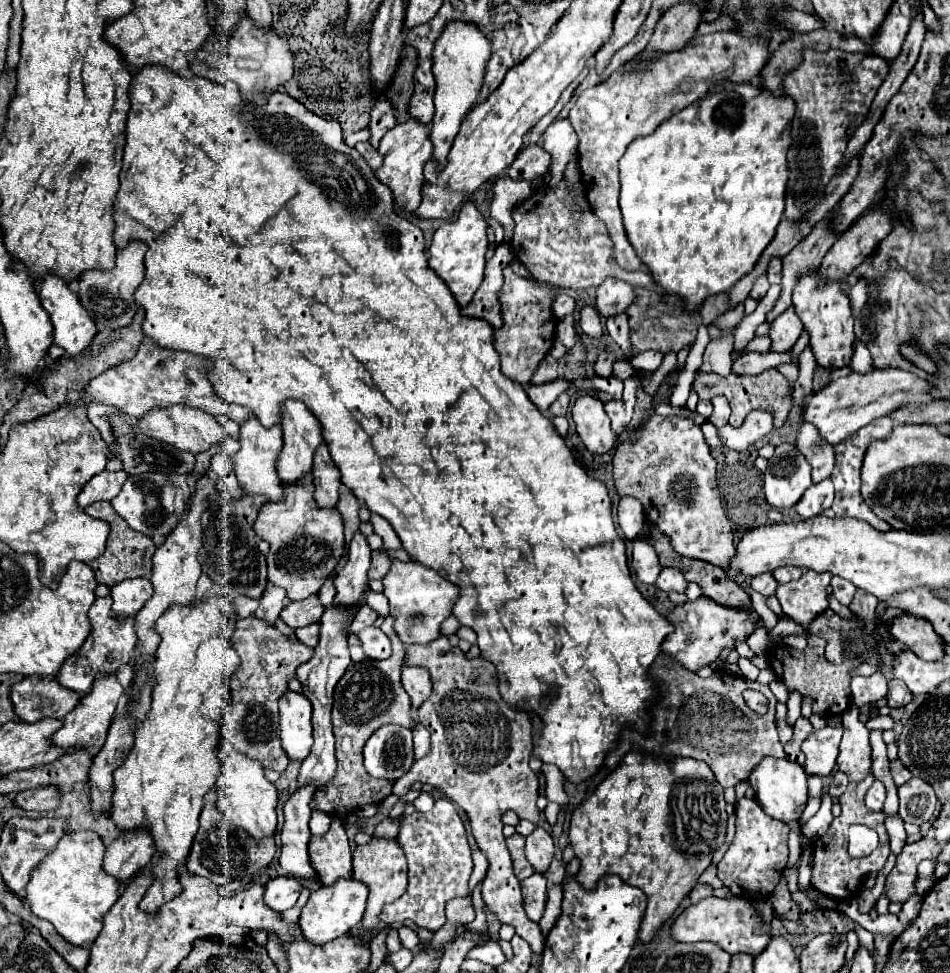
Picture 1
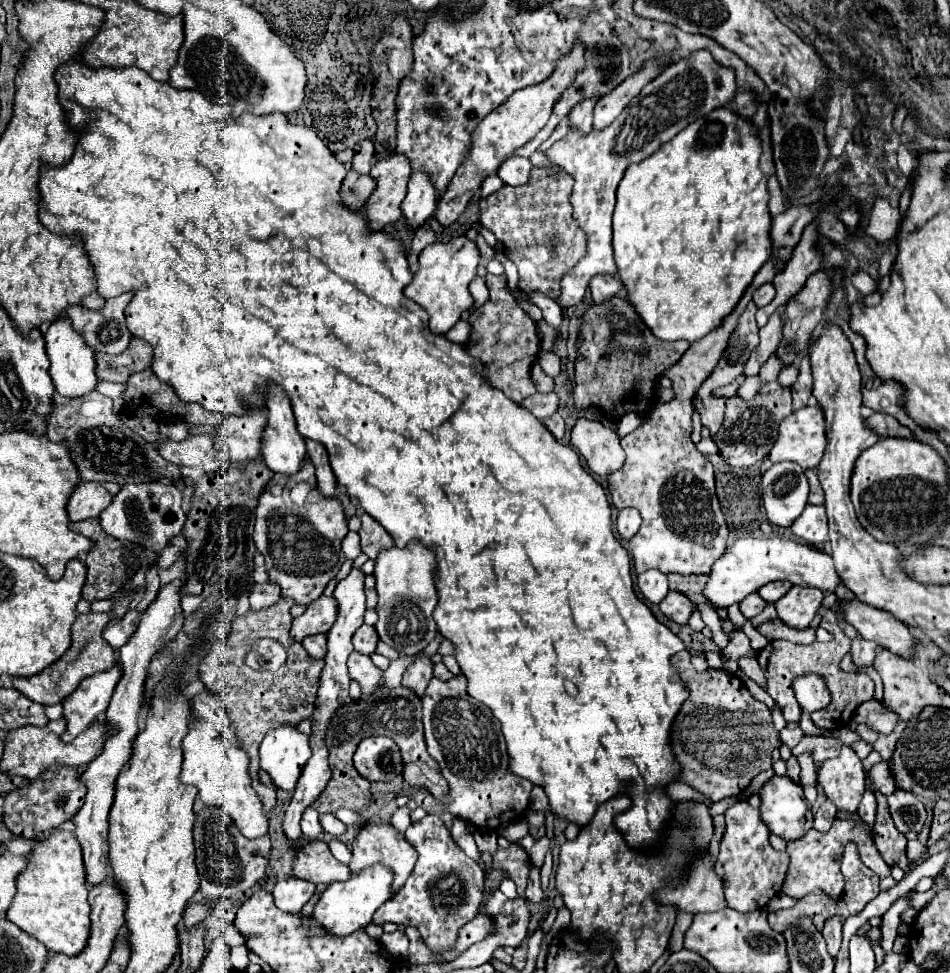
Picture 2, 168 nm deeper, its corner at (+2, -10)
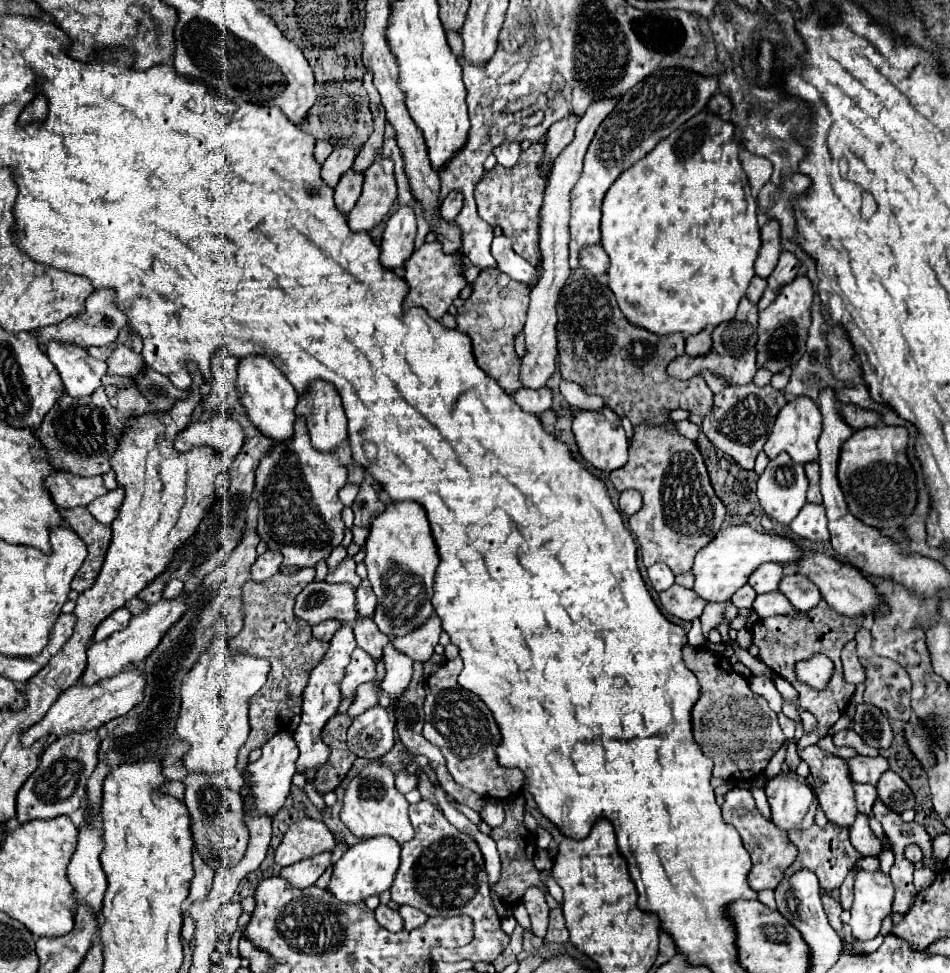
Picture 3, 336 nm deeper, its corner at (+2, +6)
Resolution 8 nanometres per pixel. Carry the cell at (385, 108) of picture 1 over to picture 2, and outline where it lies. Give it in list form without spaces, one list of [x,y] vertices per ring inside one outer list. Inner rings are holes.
[[[366,138],[362,142],[358,142],[354,146],[354,160],[352,160],[352,168],[360,174],[368,174],[370,168],[372,168],[372,162],[374,162],[374,156],[376,156],[376,148],[374,148],[374,140],[372,138]]]

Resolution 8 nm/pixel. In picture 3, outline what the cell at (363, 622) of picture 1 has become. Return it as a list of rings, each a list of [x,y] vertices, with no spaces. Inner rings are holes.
[[[370,618],[356,620],[352,628],[354,628],[354,636],[356,636],[358,648],[362,648],[364,652],[368,652],[374,662],[380,662],[382,654],[384,654],[384,646],[390,642],[390,638],[384,636],[376,628],[374,620],[370,620]]]

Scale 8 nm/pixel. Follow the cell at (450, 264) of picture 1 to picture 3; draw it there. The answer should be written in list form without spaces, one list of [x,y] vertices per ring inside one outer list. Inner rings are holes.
[[[438,242],[424,244],[410,256],[410,260],[404,266],[404,280],[410,288],[404,300],[404,312],[412,306],[420,306],[436,320],[440,320],[448,312],[450,304],[458,298],[460,290],[466,286],[466,278],[462,276],[462,260],[458,260],[456,254],[454,256],[444,254],[442,244]]]

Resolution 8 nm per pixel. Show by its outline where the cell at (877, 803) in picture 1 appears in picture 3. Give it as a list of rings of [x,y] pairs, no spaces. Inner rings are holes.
[[[854,784],[856,808],[860,814],[872,814],[872,806],[876,802],[876,788],[872,784]]]

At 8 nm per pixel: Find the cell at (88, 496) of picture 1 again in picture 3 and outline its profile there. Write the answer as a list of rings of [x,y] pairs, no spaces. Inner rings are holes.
[[[54,472],[46,478],[46,490],[52,496],[52,502],[60,508],[88,506],[94,498],[106,494],[102,476],[82,478],[70,472]]]

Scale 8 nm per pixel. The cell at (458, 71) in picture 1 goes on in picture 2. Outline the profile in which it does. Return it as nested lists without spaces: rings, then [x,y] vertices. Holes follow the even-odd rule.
[[[424,170],[414,172],[410,176],[408,196],[402,202],[402,212],[412,228],[420,228],[426,222],[426,218],[430,218],[436,210],[438,192],[430,180],[432,178]]]

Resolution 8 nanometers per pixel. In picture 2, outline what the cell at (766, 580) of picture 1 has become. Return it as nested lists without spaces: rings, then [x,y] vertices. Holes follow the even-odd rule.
[[[758,592],[746,596],[746,598],[740,602],[740,610],[742,610],[742,614],[744,614],[746,618],[754,618],[754,616],[758,616],[766,606],[768,606],[768,604],[764,604],[764,600],[760,600]]]

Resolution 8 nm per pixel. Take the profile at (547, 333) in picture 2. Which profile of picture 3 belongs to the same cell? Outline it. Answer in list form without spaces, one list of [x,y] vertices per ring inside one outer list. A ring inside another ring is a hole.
[[[600,100],[592,104],[582,120],[576,126],[576,136],[574,140],[562,150],[562,154],[554,160],[552,172],[548,176],[546,192],[544,192],[544,204],[540,210],[540,254],[542,254],[542,276],[538,284],[530,292],[530,306],[528,306],[528,318],[524,324],[524,334],[526,334],[526,356],[522,358],[520,366],[520,382],[522,388],[532,388],[538,390],[546,384],[550,374],[554,372],[554,362],[556,362],[556,324],[558,324],[558,314],[556,314],[556,300],[560,296],[560,290],[564,282],[570,276],[570,266],[568,266],[568,218],[570,218],[570,190],[574,188],[576,180],[580,178],[582,172],[582,160],[588,150],[590,140],[594,138],[596,128],[600,122],[612,112],[614,100]]]

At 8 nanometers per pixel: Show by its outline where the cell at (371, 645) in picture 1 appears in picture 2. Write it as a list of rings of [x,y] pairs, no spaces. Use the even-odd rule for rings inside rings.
[[[356,650],[348,658],[348,670],[350,670],[350,678],[360,682],[364,696],[372,694],[382,680],[382,670],[370,660],[370,656],[364,656]]]

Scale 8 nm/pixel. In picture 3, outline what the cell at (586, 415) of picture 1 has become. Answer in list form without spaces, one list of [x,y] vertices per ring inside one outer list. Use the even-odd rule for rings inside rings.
[[[610,408],[594,410],[594,412],[578,412],[572,422],[572,432],[576,436],[576,444],[580,448],[582,458],[602,472],[612,472],[614,468],[622,468],[628,460],[628,440],[622,428],[620,416]]]

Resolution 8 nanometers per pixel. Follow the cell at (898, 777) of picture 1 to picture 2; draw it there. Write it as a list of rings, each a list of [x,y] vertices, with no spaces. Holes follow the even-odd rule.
[[[880,762],[880,764],[874,764],[870,770],[868,770],[874,786],[884,794],[884,796],[890,796],[894,790],[896,790],[896,784],[894,784],[894,778],[888,770],[888,764],[886,762]]]

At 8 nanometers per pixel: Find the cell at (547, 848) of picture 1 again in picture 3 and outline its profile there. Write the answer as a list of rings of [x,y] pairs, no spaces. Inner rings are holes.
[[[530,888],[524,898],[522,898],[528,914],[530,914],[530,920],[532,920],[532,932],[540,938],[544,938],[546,930],[548,930],[548,914],[550,914],[550,908],[546,904],[546,898],[544,894],[538,890],[538,888]]]

